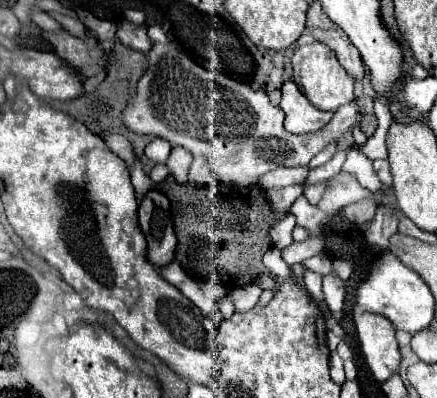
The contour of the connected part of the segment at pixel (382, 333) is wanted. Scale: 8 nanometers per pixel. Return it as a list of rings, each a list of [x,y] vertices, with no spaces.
[[[360,312],[354,316],[354,324],[358,330],[360,348],[364,358],[378,382],[388,380],[392,374],[398,372],[400,366],[400,352],[398,342],[394,338],[394,326],[372,312]]]

